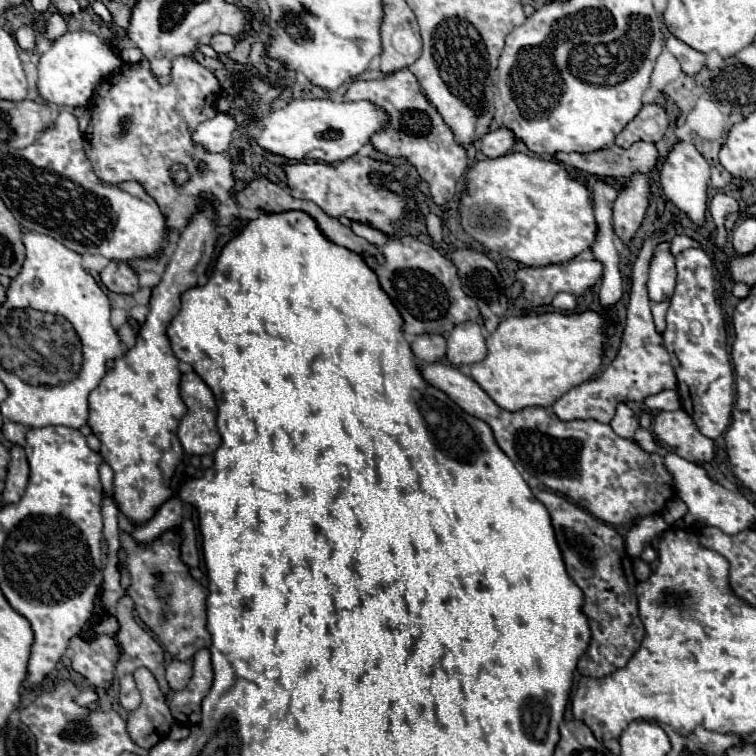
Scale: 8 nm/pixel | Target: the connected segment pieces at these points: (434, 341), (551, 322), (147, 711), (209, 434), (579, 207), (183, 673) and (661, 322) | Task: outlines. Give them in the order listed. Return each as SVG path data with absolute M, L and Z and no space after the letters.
M423 334L417 336L411 342L413 354L417 356L417 360L423 364L433 364L439 360L445 360L447 356L447 340L441 334Z
M583 310L583 312L543 312L543 314L521 314L503 318L497 330L487 338L487 358L471 366L471 378L505 410L523 410L527 406L553 406L565 392L573 386L591 380L603 366L605 358L605 342L609 342L609 334L605 328L613 324L603 312Z
M137 668L133 676L143 700L137 710L129 712L127 730L137 746L151 748L159 740L167 738L175 720L165 704L165 696L161 694L155 676L147 668Z
M195 374L181 376L181 398L187 404L187 414L179 424L179 440L189 454L213 454L221 444L217 432L217 404L205 382Z
M511 152L511 154L505 154L501 158L495 158L495 160L481 160L477 162L465 176L465 184L467 184L467 190L461 194L461 224L465 228L465 232L469 236L473 236L479 244L483 244L487 250L495 250L495 252L501 252L505 254L507 258L515 260L515 262L521 262L525 266L549 266L549 264L561 264L561 262L569 262L573 260L575 256L579 256L581 252L585 250L591 250L595 238L597 238L597 220L595 220L595 214L593 214L593 192L587 188L585 182L581 180L575 180L571 178L571 174L567 172L567 168L557 162L557 160L541 160L541 158L535 158L535 156L527 156L527 154L519 154L519 152Z
M173 660L173 662L167 666L167 682L169 682L169 686L171 686L175 692L183 690L183 688L189 684L191 676L193 676L193 666L191 666L191 662Z
M663 300L663 302L653 302L651 304L651 312L653 312L653 318L655 318L655 326L659 332L665 330L665 312L669 308L669 300Z

